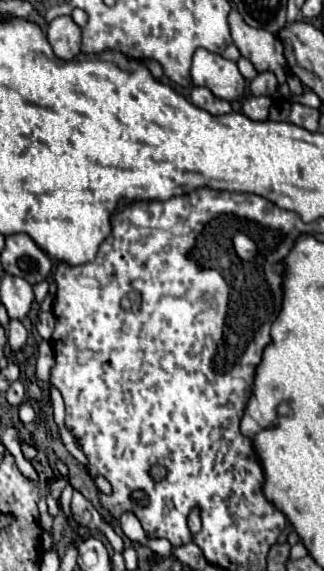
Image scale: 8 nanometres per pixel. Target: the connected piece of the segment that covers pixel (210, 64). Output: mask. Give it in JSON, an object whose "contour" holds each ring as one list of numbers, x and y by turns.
{"contour":[[203,48,193,56,191,78,195,86,209,88,217,98,227,102,235,102,245,94,245,78,237,70,237,64]]}

